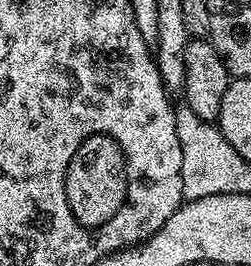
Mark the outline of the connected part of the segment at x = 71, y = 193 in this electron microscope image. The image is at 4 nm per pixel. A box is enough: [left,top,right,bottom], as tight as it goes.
[66,133,127,226]

